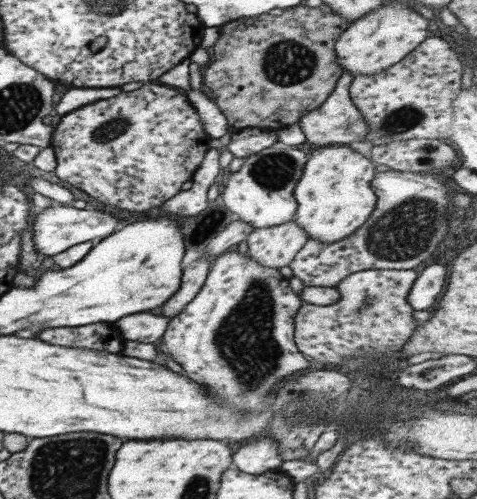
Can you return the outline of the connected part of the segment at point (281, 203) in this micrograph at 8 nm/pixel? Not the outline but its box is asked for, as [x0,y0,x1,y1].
[221,141,307,229]

